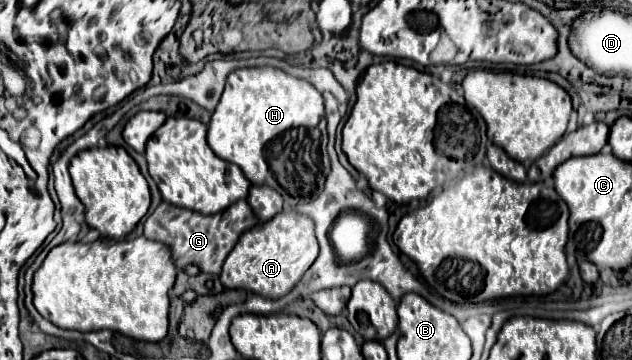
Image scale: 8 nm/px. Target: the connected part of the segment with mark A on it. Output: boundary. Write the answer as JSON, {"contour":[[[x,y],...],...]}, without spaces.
{"contour":[[[283,210],[271,220],[259,222],[239,236],[237,244],[223,262],[221,282],[225,288],[241,288],[265,298],[281,298],[301,280],[305,270],[315,262],[317,254],[319,246],[313,234],[313,220],[295,210]]]}

